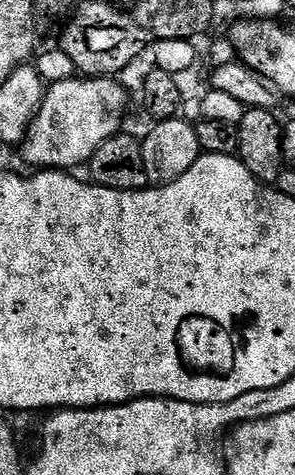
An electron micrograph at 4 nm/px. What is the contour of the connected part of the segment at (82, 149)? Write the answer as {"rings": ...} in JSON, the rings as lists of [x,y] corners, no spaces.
{"rings":[[[76,78],[80,80],[56,80],[47,85],[44,97],[40,102],[40,108],[36,111],[36,117],[30,122],[28,133],[25,134],[18,151],[20,156],[28,164],[33,164],[36,170],[76,170],[76,167],[87,165],[92,159],[94,150],[102,146],[104,140],[121,131],[120,115],[124,112],[124,103],[128,96],[124,88],[112,78]]]}

